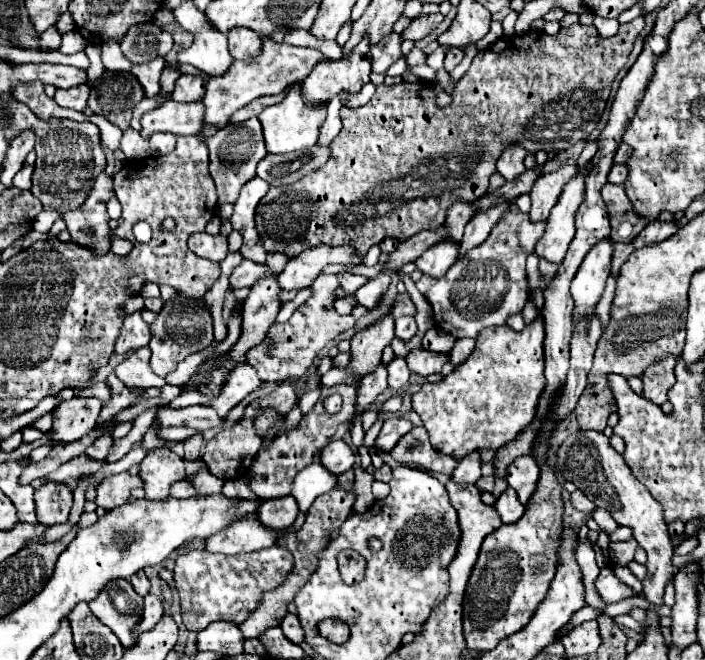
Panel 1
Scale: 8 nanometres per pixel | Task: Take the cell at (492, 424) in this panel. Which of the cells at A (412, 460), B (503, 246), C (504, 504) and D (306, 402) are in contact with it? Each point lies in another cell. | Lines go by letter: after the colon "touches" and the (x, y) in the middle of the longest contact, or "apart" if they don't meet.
A: touches (434, 447)
B: touches (487, 327)
C: apart
D: apart

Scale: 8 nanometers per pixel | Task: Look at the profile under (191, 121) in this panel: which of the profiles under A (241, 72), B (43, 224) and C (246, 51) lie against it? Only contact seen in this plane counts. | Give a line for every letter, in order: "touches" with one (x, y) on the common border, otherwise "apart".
A: touches (203, 114)
B: apart
C: apart

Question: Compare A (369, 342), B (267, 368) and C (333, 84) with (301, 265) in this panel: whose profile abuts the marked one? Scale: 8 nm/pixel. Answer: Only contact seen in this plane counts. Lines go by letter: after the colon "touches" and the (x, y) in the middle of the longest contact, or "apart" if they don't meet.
A: apart
B: touches (315, 279)
C: apart

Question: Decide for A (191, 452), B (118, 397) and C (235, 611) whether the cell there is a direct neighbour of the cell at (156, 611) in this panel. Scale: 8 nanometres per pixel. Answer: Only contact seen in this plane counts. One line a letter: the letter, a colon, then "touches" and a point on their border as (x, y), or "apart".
A: apart
B: apart
C: apart

